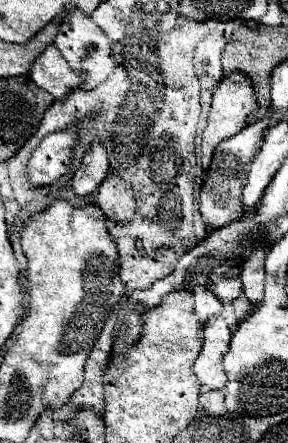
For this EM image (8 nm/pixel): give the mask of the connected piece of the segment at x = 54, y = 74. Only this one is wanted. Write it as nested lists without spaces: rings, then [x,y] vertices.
[[[51,44],[51,48],[47,48],[43,56],[35,60],[31,68],[31,78],[35,80],[35,84],[39,84],[39,88],[53,94],[57,102],[63,102],[69,92],[77,90],[86,80],[85,75],[79,74],[67,64],[55,44]]]

